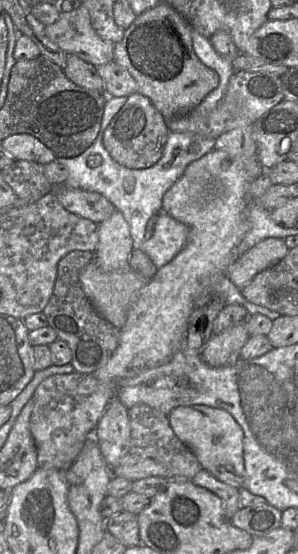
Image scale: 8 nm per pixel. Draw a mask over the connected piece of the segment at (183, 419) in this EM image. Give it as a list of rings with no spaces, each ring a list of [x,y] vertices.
[[[206,405],[181,406],[170,412],[169,422],[176,436],[195,454],[203,470],[221,482],[243,488],[246,479],[244,432],[228,411]]]

